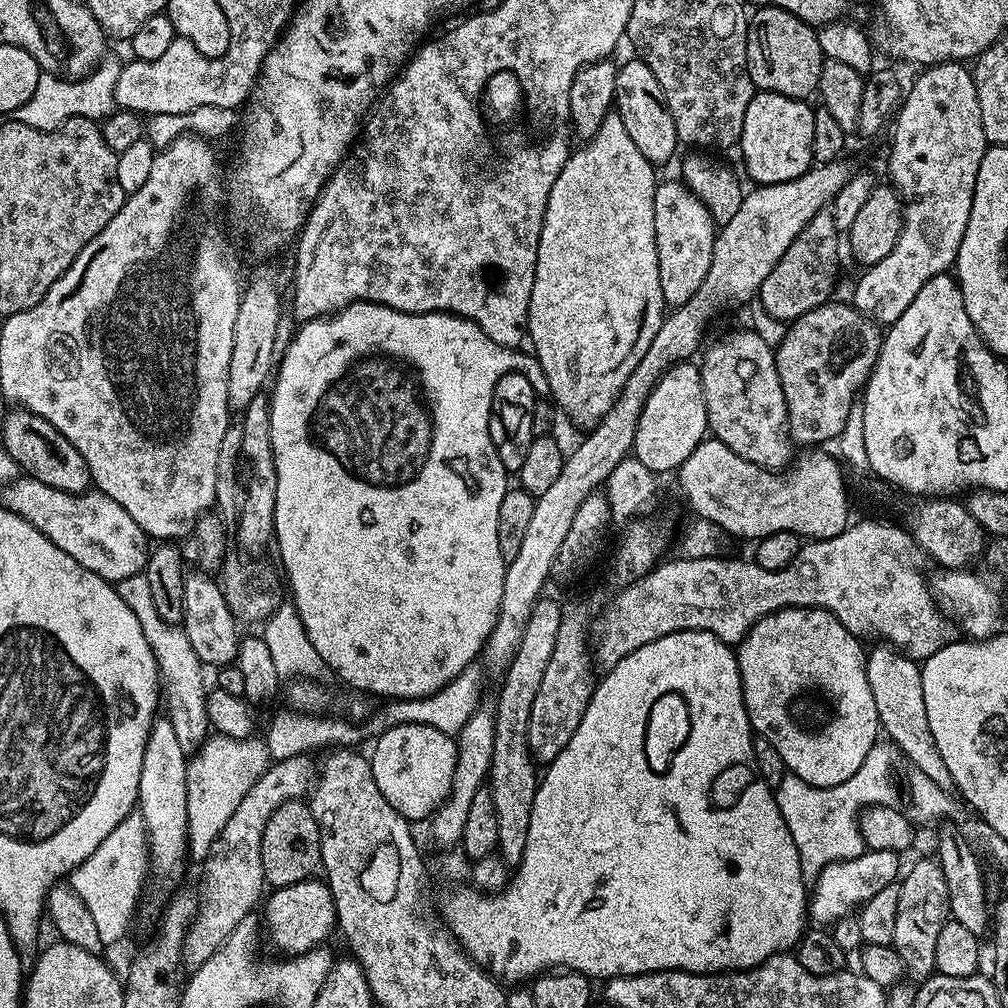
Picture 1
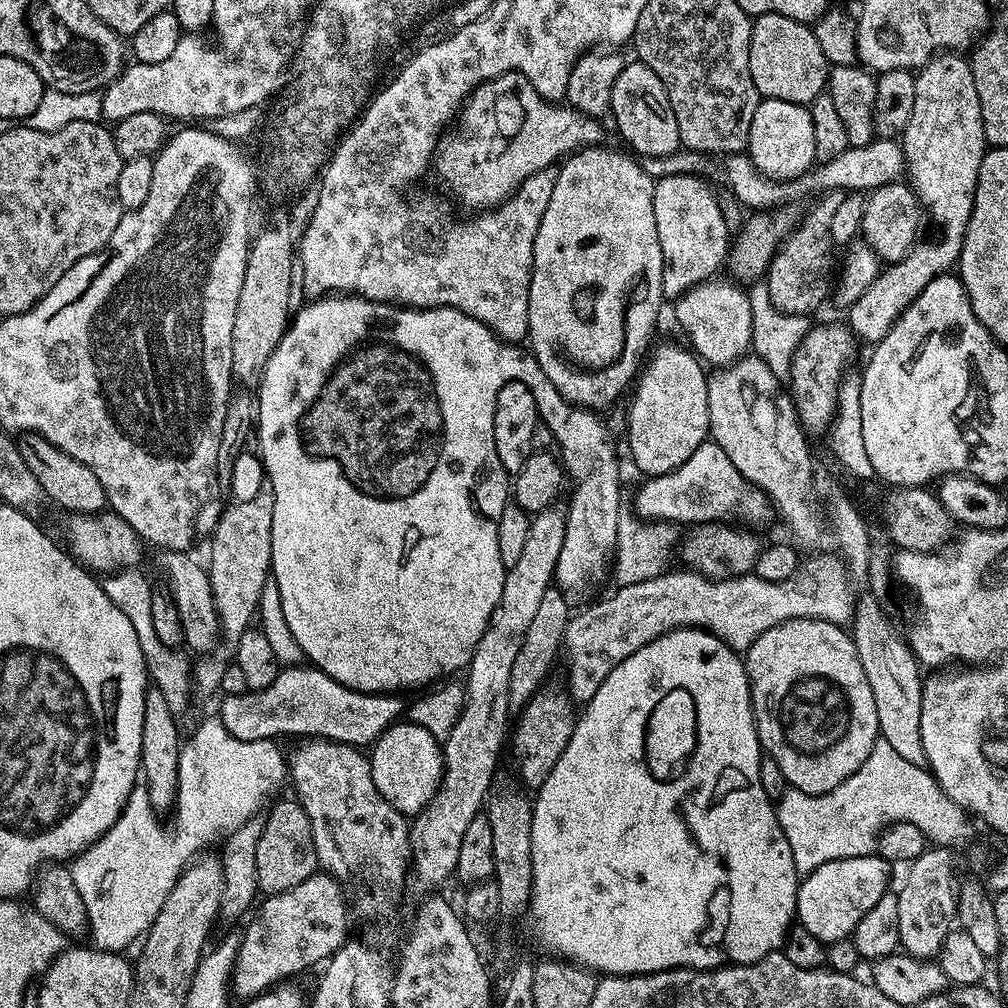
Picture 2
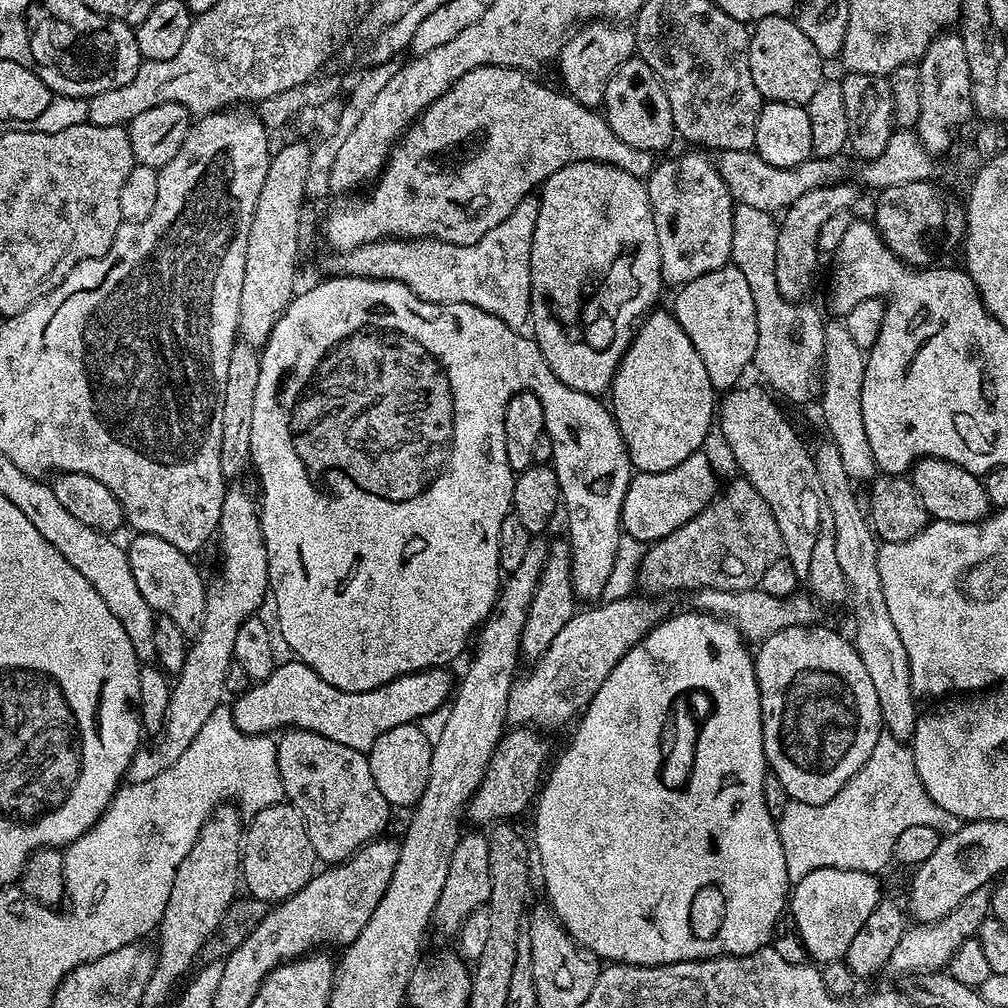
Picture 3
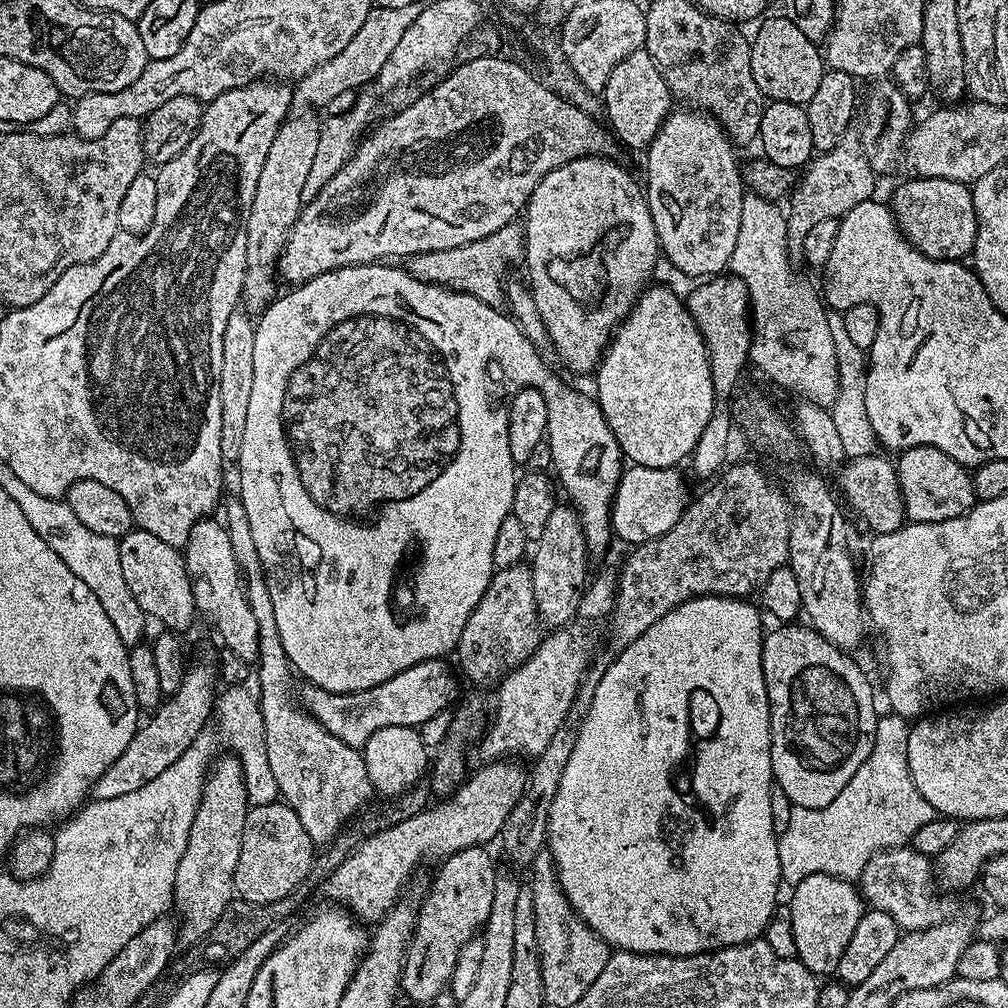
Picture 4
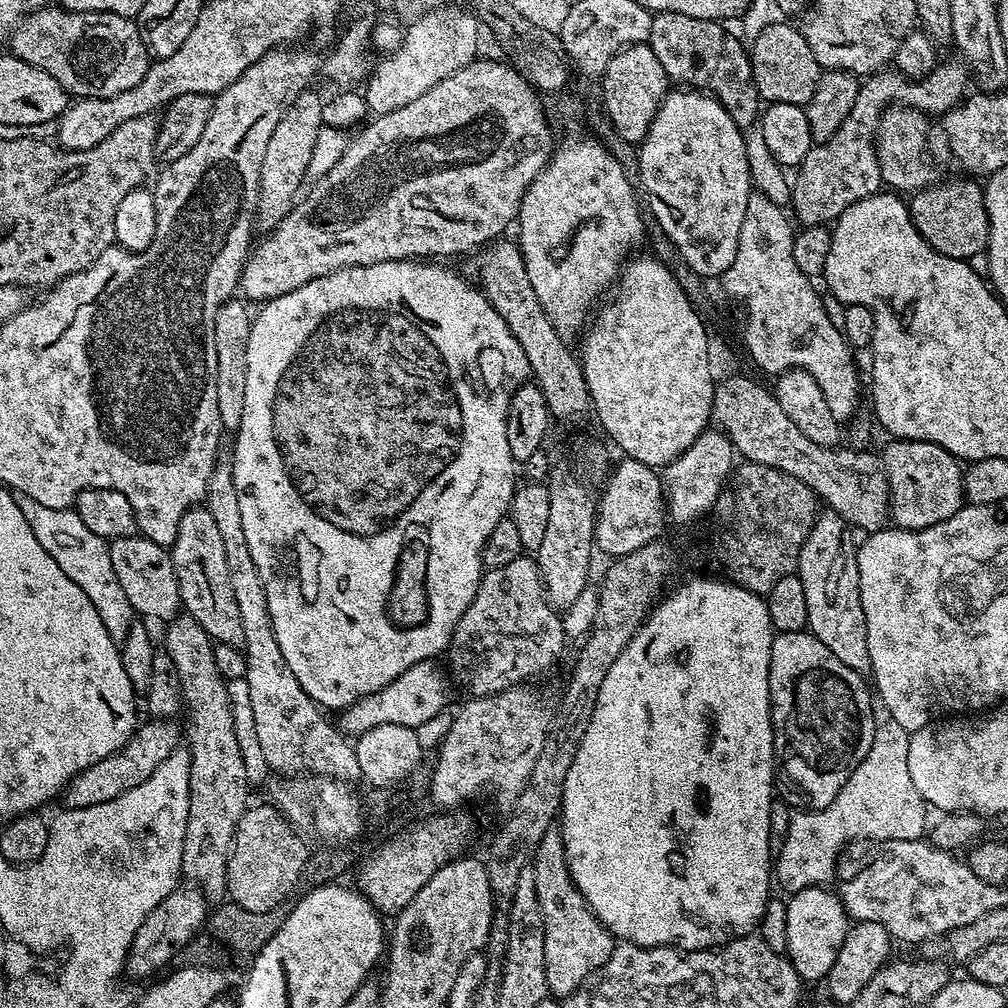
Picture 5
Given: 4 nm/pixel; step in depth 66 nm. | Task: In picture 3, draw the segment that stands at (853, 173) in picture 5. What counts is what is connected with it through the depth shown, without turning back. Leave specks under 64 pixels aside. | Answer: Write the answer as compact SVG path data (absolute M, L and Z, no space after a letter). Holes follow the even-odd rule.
M841 182L815 188L802 194L798 202L789 204L784 209L782 219L778 224L776 277L778 278L778 290L787 300L803 301L807 297L804 295L811 290L812 283L816 280L816 267L822 259L820 247L816 244L820 228L825 224L826 218L830 218L830 214L838 214L838 210L849 210L853 207L857 188L857 185L853 184Z

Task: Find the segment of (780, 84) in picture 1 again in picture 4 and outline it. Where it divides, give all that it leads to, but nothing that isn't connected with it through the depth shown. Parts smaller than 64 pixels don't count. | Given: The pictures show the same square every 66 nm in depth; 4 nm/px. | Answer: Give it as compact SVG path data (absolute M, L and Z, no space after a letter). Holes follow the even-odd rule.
M777 14L773 20L767 20L759 25L761 28L757 30L756 37L753 35L750 40L752 45L750 70L754 74L754 82L758 82L758 90L764 95L765 101L777 100L806 106L810 98L814 98L815 92L818 91L818 82L822 82L826 71L826 61L821 49L817 41L806 38L806 34L802 34L802 30L798 30L798 26L794 26L794 22L787 16Z

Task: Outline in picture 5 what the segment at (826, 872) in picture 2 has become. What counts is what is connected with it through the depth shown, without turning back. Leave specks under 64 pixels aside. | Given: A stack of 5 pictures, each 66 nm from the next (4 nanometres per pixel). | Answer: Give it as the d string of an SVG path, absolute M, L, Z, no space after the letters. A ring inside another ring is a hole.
M824 886L798 890L786 900L786 955L804 982L823 981L827 977L850 927L850 917L844 909L844 903L835 891L828 890Z

